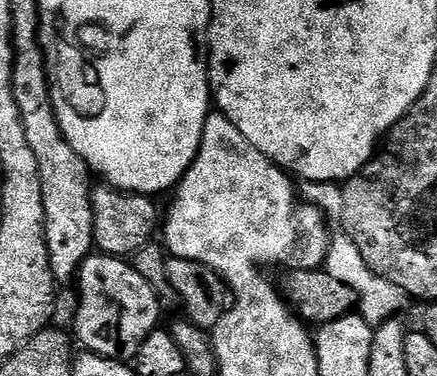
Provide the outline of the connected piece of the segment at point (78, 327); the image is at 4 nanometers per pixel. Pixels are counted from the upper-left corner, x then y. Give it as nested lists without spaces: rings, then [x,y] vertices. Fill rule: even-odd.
[[[101,252],[91,253],[82,263],[77,282],[82,289],[82,299],[78,302],[78,315],[74,318],[76,338],[78,333],[79,340],[86,345],[83,347],[91,354],[119,360],[134,359],[140,344],[148,340],[153,330],[159,329],[158,317],[164,314],[152,284],[148,284],[148,280],[144,280],[129,261]]]

